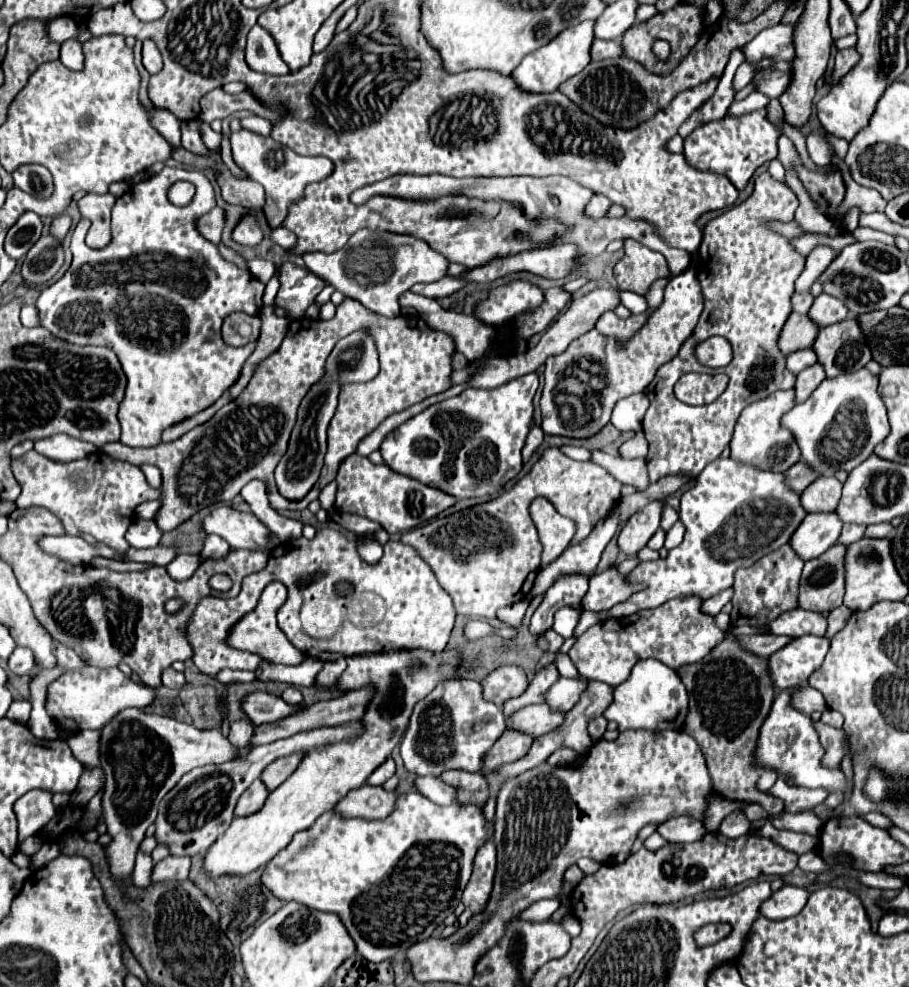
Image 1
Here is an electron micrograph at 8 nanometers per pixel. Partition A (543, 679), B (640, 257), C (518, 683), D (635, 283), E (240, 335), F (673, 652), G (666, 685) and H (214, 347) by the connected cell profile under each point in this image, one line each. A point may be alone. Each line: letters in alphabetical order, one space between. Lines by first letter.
A
B D
C
E
F
G
H

